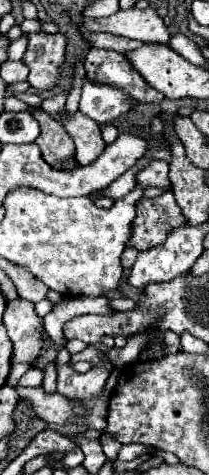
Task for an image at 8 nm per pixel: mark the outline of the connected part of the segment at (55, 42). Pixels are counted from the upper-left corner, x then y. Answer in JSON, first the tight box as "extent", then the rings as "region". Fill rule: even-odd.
{"extent":[23,33,65,91],"region":[[[33,33],[29,37],[29,47],[25,51],[23,63],[31,69],[27,81],[37,91],[51,91],[57,87],[61,77],[61,65],[65,59],[65,35]]]}

